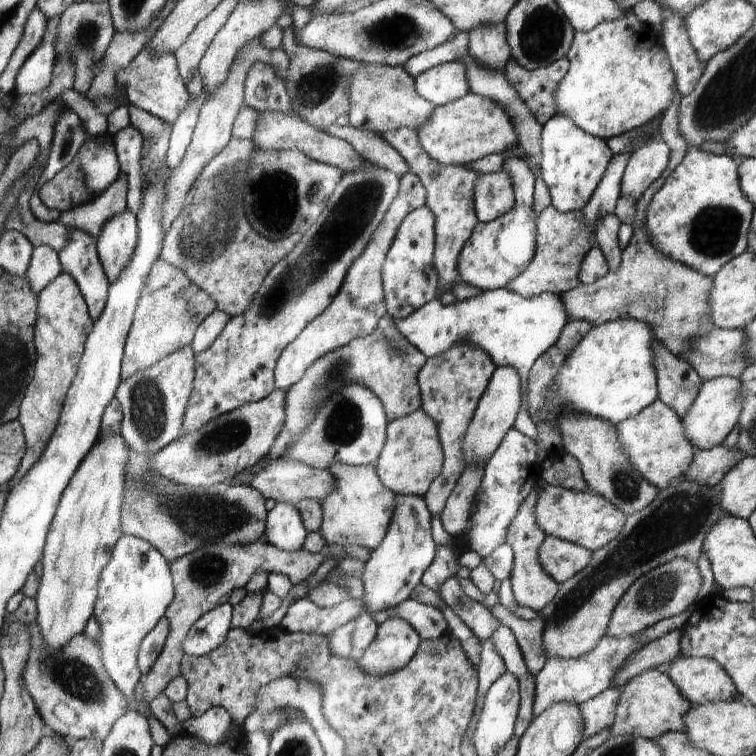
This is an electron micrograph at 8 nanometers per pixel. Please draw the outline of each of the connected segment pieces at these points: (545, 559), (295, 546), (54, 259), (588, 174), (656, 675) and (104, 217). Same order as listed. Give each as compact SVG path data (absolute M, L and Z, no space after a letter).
M547 535L539 550L543 570L558 584L569 581L574 574L580 573L589 565L592 557L592 552L584 546L551 535Z
M278 503L268 513L263 540L284 551L298 551L303 549L308 532L296 506Z
M47 245L36 248L28 274L36 293L41 294L63 273L63 263L58 251Z
M556 114L548 120L541 131L539 175L549 191L553 208L562 213L585 209L590 196L603 178L612 156L612 148L604 139L586 134L566 116Z
M649 669L633 677L621 688L615 709L615 722L609 729L608 738L629 735L656 740L664 733L684 733L684 718L690 706L693 704L682 696L678 686L668 675L657 669Z
M123 176L109 190L98 196L92 203L61 214L59 223L66 227L77 227L98 238L102 235L107 221L125 214L129 208L129 181Z

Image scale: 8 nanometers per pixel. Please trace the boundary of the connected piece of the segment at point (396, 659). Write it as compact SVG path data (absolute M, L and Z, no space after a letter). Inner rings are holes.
M390 617L377 626L373 642L370 650L356 654L355 662L362 674L382 677L409 665L422 641L405 619Z

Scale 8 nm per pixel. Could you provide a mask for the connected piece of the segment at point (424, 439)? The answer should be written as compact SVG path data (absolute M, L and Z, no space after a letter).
M419 409L409 416L391 422L388 434L384 450L374 464L382 484L396 496L423 498L431 483L440 475L443 464L444 450L437 424Z

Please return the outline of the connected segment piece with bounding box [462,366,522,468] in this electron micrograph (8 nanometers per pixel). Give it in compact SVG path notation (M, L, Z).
M510 366L498 367L493 373L485 395L477 405L476 414L465 434L462 444L464 468L468 462L474 462L474 459L477 459L478 463L487 463L493 457L508 430L513 428L519 408L522 406L520 394L521 384L518 372Z

